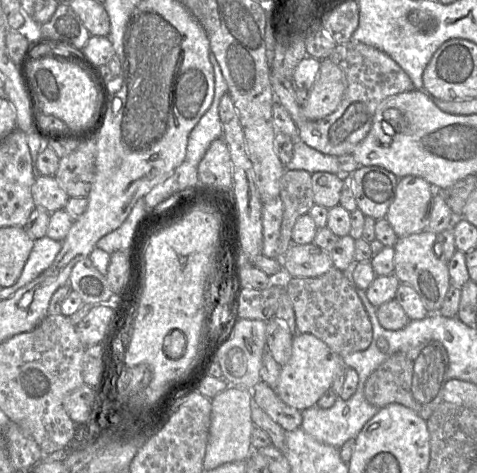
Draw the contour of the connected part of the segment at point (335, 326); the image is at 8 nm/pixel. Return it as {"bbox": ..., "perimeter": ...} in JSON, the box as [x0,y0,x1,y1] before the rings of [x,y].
{"bbox":[278,266,373,357],"perimeter":[[[333,266],[318,277],[281,277],[278,280],[284,280],[298,333],[314,335],[340,357],[369,347],[373,338],[369,316],[342,271]]]}

